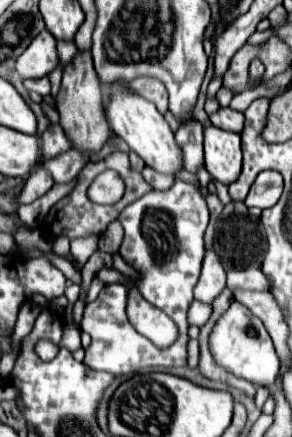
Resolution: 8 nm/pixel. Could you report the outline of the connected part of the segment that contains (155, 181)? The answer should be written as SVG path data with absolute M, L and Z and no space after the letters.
M149 166L143 170L143 178L145 182L153 188L153 190L169 190L175 182L173 176L167 176L167 174L155 174L155 170L149 170Z

